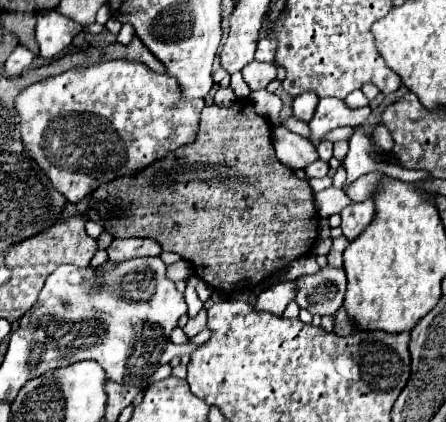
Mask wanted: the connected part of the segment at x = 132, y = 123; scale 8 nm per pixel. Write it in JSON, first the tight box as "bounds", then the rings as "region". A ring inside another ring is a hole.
{"bounds":[16,60,204,202],"region":[[[110,60],[66,70],[64,74],[24,88],[16,98],[24,148],[68,202],[80,202],[96,190],[96,186],[120,174],[136,174],[136,170],[152,164],[156,158],[164,158],[164,154],[192,142],[198,132],[202,108],[204,100],[182,100],[178,82],[168,78],[168,74],[156,74],[148,66],[128,60]]]}

